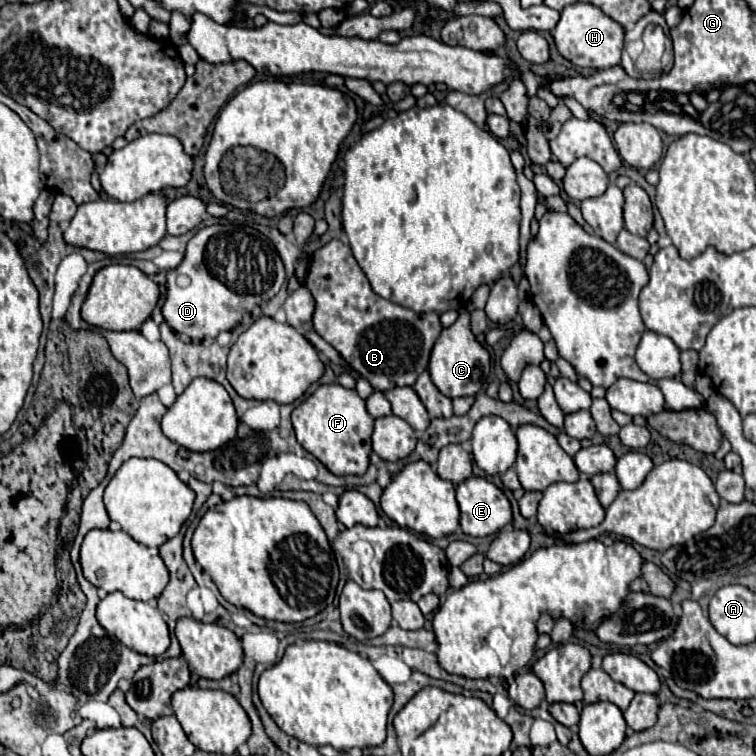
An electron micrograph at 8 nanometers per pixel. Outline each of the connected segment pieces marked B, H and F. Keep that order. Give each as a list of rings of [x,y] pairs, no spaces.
[[[331,240],[309,258],[305,286],[315,298],[315,332],[329,342],[359,376],[367,378],[373,388],[381,392],[415,384],[417,376],[427,368],[433,344],[441,334],[437,312],[417,314],[375,294],[351,248],[341,240]]]
[[[575,2],[561,12],[561,20],[557,28],[553,30],[553,38],[555,38],[555,46],[561,52],[561,56],[573,62],[575,66],[603,70],[603,68],[617,66],[621,62],[625,28],[613,18],[609,18],[607,14],[603,14],[597,6]]]
[[[323,384],[293,410],[291,420],[299,444],[335,476],[361,476],[367,472],[373,452],[371,434],[375,420],[369,416],[365,400],[361,400],[355,390],[347,390],[341,384]]]

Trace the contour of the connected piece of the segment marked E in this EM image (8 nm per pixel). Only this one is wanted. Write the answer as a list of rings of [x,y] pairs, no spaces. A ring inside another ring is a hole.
[[[469,478],[457,486],[461,528],[465,534],[491,536],[513,522],[507,496],[485,478]]]

